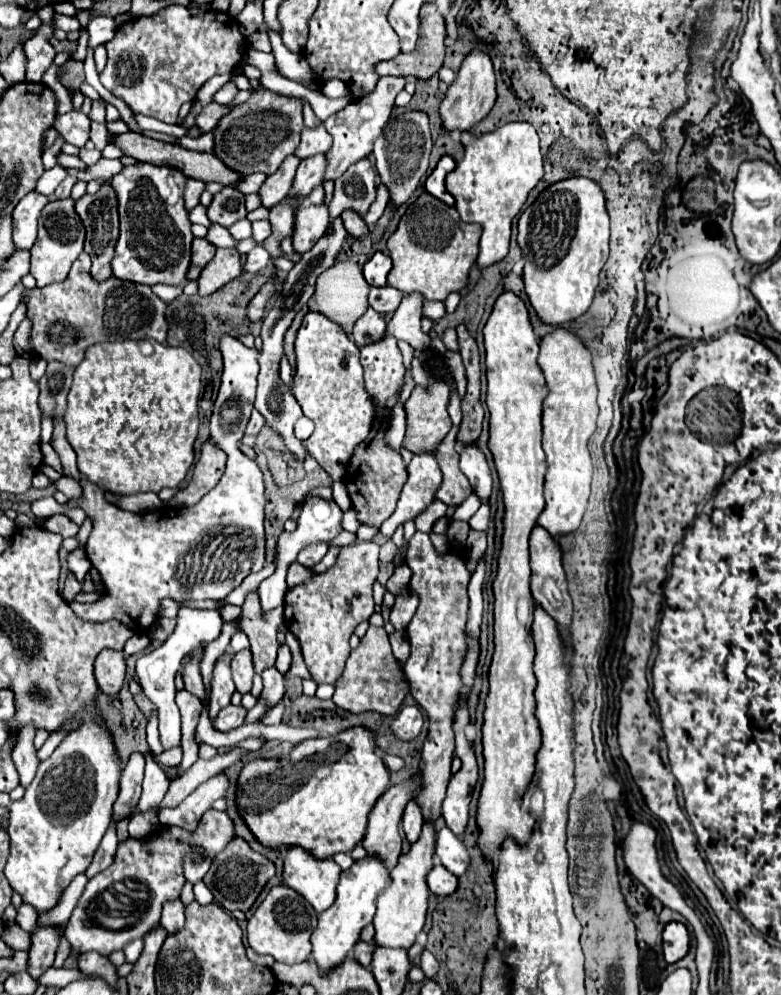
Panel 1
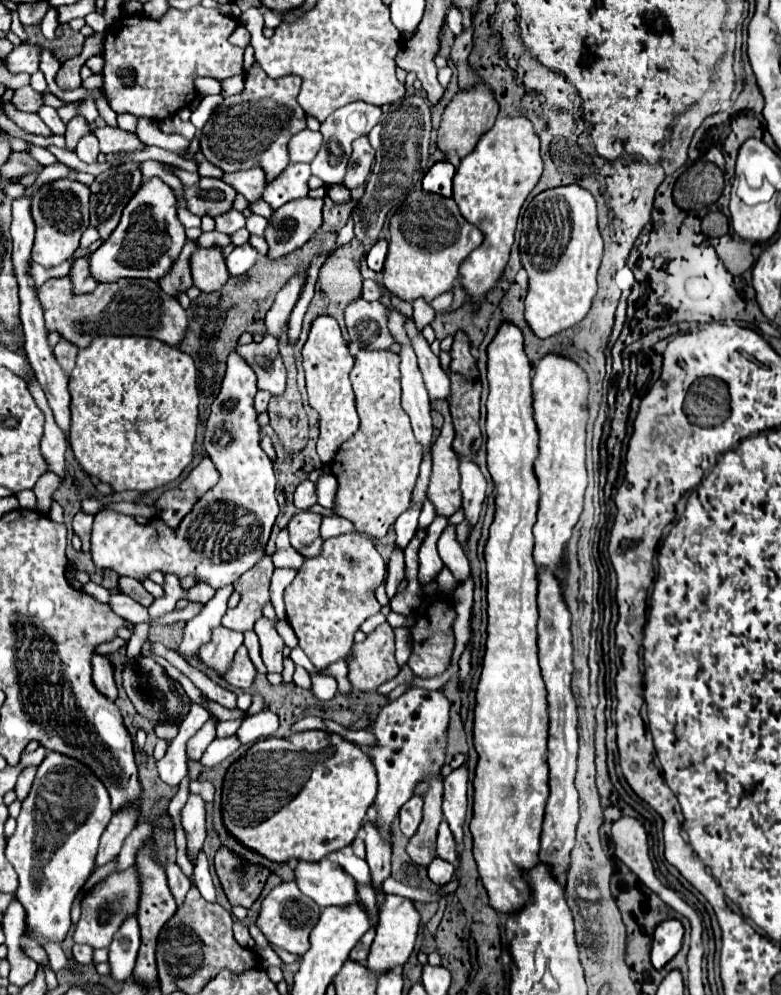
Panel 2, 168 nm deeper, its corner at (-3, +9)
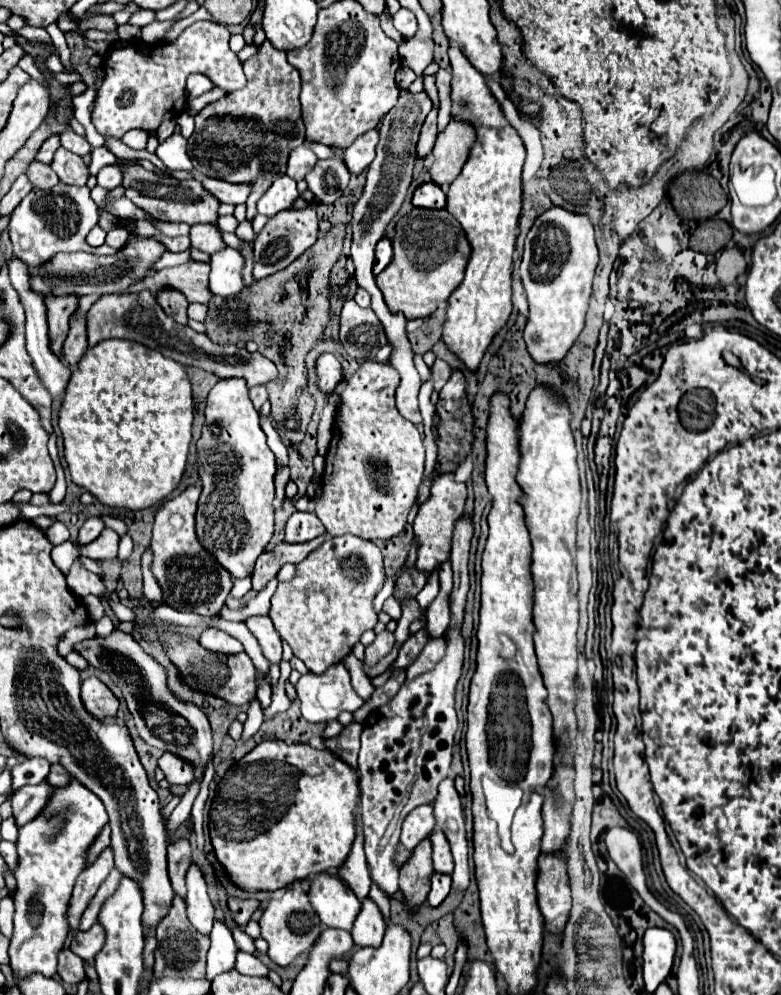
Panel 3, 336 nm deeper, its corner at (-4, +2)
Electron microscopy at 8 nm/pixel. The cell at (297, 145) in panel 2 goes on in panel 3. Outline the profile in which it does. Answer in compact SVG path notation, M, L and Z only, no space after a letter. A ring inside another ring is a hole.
M303 144L297 146L291 154L289 154L289 166L287 166L287 174L295 180L303 180L307 176L307 172L317 164L317 156Z

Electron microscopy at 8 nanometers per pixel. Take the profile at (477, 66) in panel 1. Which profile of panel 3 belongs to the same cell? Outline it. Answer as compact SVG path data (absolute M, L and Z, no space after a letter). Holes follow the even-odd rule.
M451 120L437 136L433 148L433 164L429 168L433 182L447 188L461 172L469 152L477 140L477 130L467 120Z

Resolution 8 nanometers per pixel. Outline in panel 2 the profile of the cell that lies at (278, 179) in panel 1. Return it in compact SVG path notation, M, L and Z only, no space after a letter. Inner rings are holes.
M252 167L246 171L236 171L236 173L224 173L222 181L236 187L240 195L244 195L248 201L256 201L262 197L262 191L266 187L264 171L260 167Z

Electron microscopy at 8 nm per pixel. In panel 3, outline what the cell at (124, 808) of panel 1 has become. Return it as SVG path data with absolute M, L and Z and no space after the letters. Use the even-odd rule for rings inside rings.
M107 846L99 854L99 858L93 864L89 864L89 868L85 868L85 872L81 872L81 876L77 878L75 890L73 890L73 908L69 908L69 926L71 926L71 930L77 930L83 910L87 908L89 900L95 896L97 888L101 886L101 882L109 876L109 872L113 868L115 868L113 848Z

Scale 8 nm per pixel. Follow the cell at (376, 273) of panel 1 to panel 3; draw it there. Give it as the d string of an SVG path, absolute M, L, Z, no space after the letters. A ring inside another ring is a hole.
M381 238L381 242L377 244L377 250L375 250L375 274L379 274L389 262L391 262L391 256L393 256L393 250L391 250L391 240L389 238Z

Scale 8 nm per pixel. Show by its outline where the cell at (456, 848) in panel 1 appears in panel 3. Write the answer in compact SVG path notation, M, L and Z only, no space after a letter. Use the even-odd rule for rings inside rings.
M435 828L433 834L429 836L433 842L433 866L441 874L451 874L453 872L453 856L449 852L449 842L445 840L445 834L441 828Z

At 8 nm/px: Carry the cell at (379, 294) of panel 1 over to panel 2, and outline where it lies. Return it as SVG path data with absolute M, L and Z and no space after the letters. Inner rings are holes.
M364 281L362 283L362 299L366 301L378 301L380 299L380 287L374 281Z

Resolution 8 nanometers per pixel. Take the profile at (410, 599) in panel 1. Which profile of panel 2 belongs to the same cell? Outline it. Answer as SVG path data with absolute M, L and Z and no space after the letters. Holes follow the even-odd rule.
M438 516L434 519L434 523L428 527L426 531L426 539L422 541L422 547L418 549L418 581L420 581L420 587L424 587L428 581L432 581L442 569L442 559L438 555L438 549L436 549L436 541L440 537L440 533L444 531L444 527L448 525L448 518Z

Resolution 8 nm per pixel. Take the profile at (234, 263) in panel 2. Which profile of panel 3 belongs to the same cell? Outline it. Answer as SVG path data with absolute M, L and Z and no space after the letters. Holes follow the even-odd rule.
M225 248L211 256L211 276L209 288L215 296L233 296L245 288L243 284L243 268L245 258L239 250Z

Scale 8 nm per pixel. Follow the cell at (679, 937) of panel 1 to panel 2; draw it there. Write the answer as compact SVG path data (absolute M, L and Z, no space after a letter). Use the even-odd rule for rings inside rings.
M676 919L662 921L652 935L652 951L650 951L650 961L654 969L662 969L678 951L682 945L682 935L684 927Z

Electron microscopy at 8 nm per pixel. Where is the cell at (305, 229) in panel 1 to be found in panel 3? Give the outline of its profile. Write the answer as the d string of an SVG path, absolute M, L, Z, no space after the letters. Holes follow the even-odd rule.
M307 206L305 210L281 210L277 212L261 230L261 234L255 238L255 248L253 248L253 278L265 278L277 270L283 270L289 266L295 258L299 258L307 248L311 248L317 240L317 212L313 206Z

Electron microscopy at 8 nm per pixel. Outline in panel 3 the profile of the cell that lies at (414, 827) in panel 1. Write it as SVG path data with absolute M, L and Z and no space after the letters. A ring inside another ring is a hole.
M431 804L413 808L403 822L403 834L401 834L403 846L407 850L413 850L423 838L427 838L431 834L433 826L435 826L435 818L433 818L433 806Z

